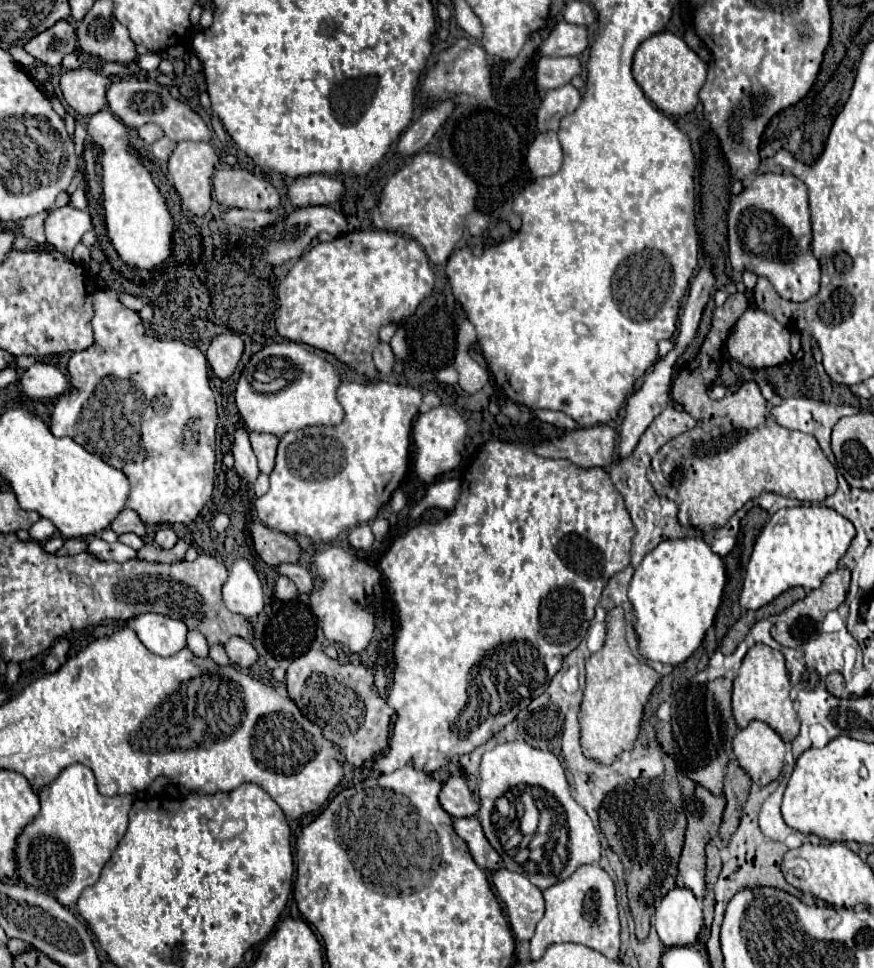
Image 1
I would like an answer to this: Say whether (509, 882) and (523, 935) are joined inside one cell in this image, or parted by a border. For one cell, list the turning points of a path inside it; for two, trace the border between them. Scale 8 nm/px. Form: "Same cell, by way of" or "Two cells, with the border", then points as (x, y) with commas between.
Same cell, by way of (509, 900)

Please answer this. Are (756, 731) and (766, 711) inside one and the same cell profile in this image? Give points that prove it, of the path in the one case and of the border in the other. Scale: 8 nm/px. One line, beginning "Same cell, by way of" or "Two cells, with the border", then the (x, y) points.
Two cells, with the border (739, 729), (747, 727), (752, 721), (763, 721), (772, 727), (788, 746)

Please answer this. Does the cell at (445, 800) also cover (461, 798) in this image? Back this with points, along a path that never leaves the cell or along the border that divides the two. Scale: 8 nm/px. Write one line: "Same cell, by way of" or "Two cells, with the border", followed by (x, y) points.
Same cell, by way of (450, 795)

